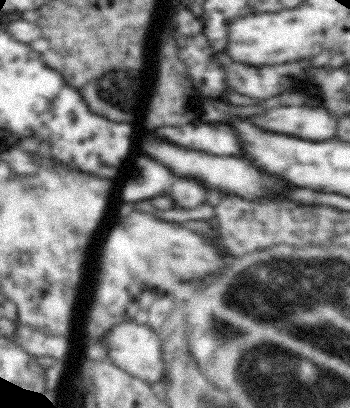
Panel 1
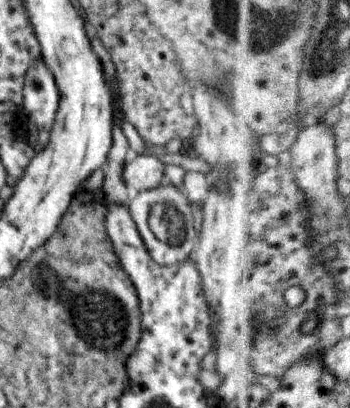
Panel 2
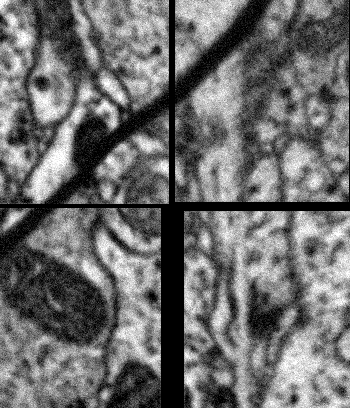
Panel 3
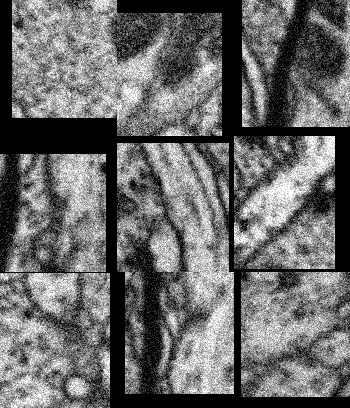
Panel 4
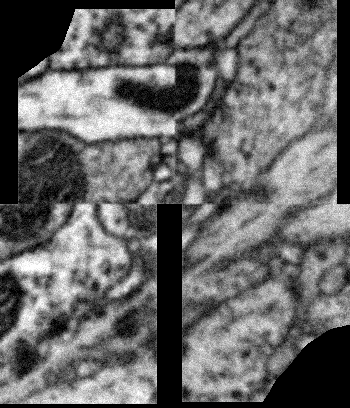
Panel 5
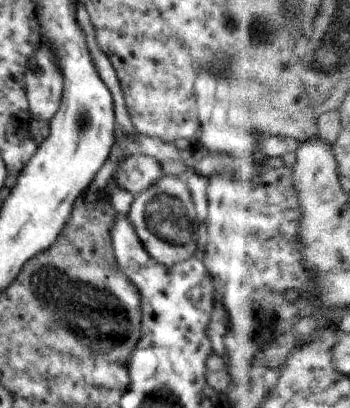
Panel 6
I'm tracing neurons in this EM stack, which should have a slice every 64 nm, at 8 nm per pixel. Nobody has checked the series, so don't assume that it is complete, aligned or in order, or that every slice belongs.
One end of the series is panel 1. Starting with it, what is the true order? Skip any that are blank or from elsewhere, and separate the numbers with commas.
1, 4, 2, 6, 3, 5

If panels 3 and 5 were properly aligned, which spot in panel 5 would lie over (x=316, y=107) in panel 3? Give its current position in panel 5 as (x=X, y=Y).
(x=337, y=276)

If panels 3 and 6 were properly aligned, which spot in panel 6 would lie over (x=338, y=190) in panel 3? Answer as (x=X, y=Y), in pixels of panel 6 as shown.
(x=349, y=204)

